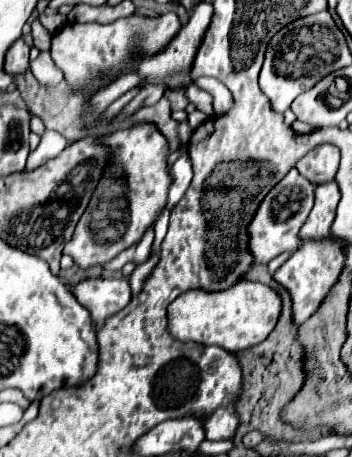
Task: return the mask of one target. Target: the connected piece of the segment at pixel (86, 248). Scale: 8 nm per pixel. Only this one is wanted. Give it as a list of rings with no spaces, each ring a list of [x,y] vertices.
[[[139,121],[129,129],[111,133],[107,143],[117,147],[117,155],[113,163],[107,165],[107,173],[103,173],[103,179],[97,185],[89,207],[79,219],[71,241],[63,249],[63,253],[71,255],[81,269],[105,265],[121,251],[135,245],[161,217],[167,205],[169,187],[173,183],[167,165],[169,141],[161,135],[157,125]]]

